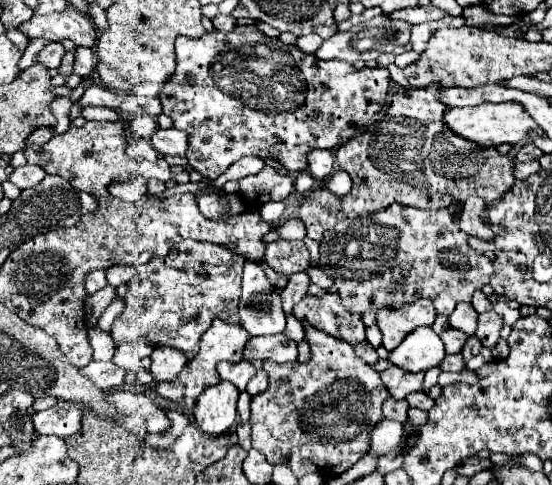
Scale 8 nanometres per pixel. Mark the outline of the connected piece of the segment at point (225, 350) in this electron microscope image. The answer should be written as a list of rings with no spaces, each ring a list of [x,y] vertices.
[[[219,320],[211,322],[209,330],[201,336],[201,350],[199,350],[199,354],[193,360],[187,362],[187,366],[183,368],[183,372],[179,374],[179,378],[175,378],[171,382],[157,382],[157,394],[163,396],[163,398],[167,398],[167,400],[171,400],[171,402],[175,402],[175,404],[179,404],[181,408],[187,408],[187,410],[195,408],[195,402],[197,402],[199,394],[207,386],[213,386],[213,384],[219,382],[219,374],[215,370],[217,362],[221,362],[221,360],[241,362],[243,360],[241,350],[247,344],[249,338],[251,336],[247,334],[247,330],[243,330],[239,324],[237,326],[231,326],[231,324],[219,322]]]

